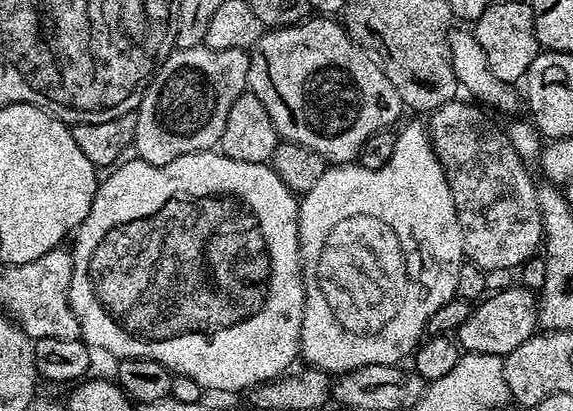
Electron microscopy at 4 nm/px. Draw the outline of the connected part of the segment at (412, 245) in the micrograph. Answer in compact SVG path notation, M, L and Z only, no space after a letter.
M410 123L403 131L397 132L396 149L392 153L392 161L380 169L364 169L357 165L327 166L324 177L312 185L302 196L298 205L298 244L302 258L302 280L306 286L306 304L304 305L304 321L300 329L298 349L301 358L311 367L327 373L354 371L364 365L398 365L402 358L413 356L426 330L426 323L449 299L457 296L456 281L460 277L460 269L464 262L462 249L462 230L458 224L456 205L452 201L452 189L446 180L444 169L440 165L438 155L430 145L430 132L425 126Z

